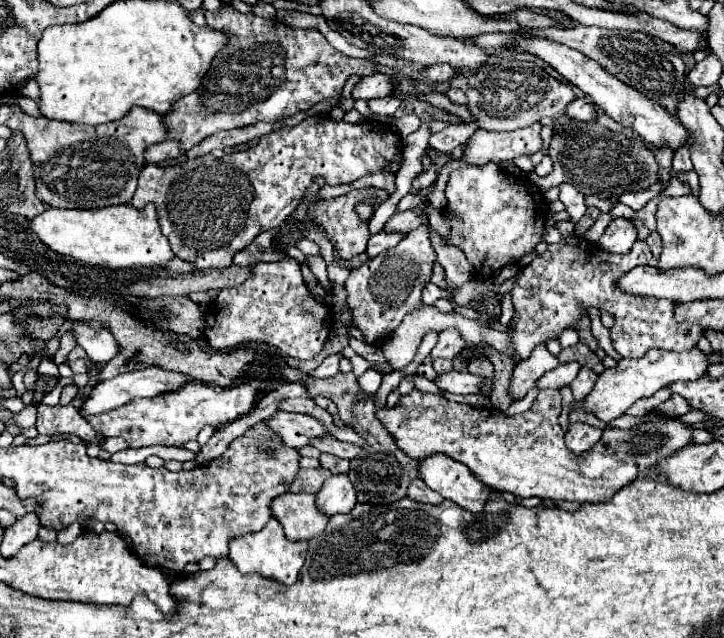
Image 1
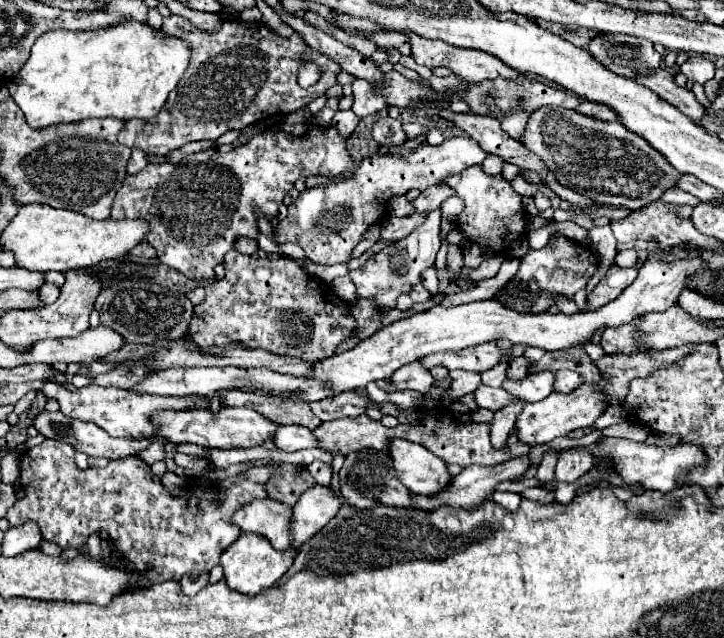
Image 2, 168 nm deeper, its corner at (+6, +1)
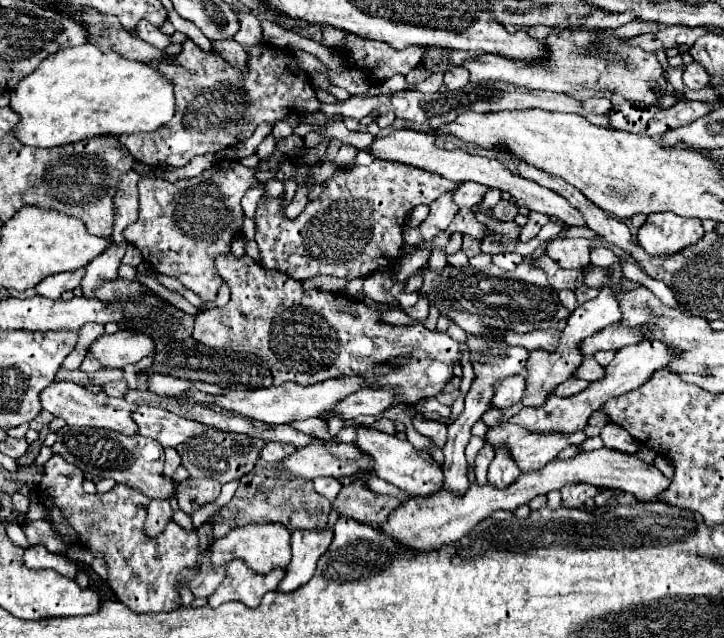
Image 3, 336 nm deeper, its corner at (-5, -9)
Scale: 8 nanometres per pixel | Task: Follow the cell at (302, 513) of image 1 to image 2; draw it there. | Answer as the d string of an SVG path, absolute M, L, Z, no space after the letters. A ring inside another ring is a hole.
M272 498L252 500L242 506L234 516L232 524L242 532L264 536L276 550L290 548L290 518L292 508Z

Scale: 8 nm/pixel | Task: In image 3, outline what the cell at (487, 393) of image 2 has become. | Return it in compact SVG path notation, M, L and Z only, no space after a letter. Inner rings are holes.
M643 340L639 344L633 344L633 346L625 346L621 350L617 350L617 356L613 358L613 362L605 368L605 378L599 380L599 382L591 382L587 390L571 396L571 398L559 398L555 394L547 396L545 404L543 406L537 406L537 408L521 408L515 416L509 418L509 422L513 424L519 424L531 432L565 432L565 434L571 434L571 432L577 432L577 430L583 430L589 416L599 410L607 400L615 398L615 396L621 396L625 392L631 392L631 390L637 390L641 384L645 384L659 368L667 366L671 360L679 358L681 352L677 348L671 348L667 346L665 342L661 340Z

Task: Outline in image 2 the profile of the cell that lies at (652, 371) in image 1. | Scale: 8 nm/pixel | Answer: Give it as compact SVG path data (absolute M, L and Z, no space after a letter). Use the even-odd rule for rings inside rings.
M582 384L570 394L552 392L548 398L540 400L540 402L524 404L524 408L516 420L516 426L514 426L514 434L520 438L520 442L524 442L528 446L546 444L546 442L554 440L556 436L566 436L568 432L572 432L576 428L592 426L594 420L604 414L604 410L606 410L604 392L600 392L600 388L592 390L590 384Z

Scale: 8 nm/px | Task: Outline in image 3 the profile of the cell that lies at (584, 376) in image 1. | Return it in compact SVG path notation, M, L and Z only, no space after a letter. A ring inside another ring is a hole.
M569 378L563 384L559 384L559 388L555 388L557 396L575 396L579 392L583 392L589 386L589 382L579 380L579 378Z

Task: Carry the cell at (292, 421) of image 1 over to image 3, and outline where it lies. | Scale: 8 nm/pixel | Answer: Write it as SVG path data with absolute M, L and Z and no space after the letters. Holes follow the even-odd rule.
M139 406L133 412L133 416L135 422L139 424L139 434L159 440L163 448L177 448L189 438L205 436L211 430L211 426L203 422L181 418L163 408L153 408L153 406Z

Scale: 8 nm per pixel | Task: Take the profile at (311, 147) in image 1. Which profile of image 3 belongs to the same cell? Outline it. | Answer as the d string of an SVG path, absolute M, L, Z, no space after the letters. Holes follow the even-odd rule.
M275 148L271 158L261 160L259 166L247 168L237 160L217 160L211 168L189 180L169 182L165 178L139 180L139 218L127 226L123 236L129 244L137 246L145 262L155 266L159 274L179 280L185 288L193 290L203 302L215 302L223 278L217 274L215 258L229 254L231 242L243 232L245 212L241 198L249 188L261 184L257 172L273 172L275 180L295 178L297 186L309 186L309 164L295 164L291 156Z

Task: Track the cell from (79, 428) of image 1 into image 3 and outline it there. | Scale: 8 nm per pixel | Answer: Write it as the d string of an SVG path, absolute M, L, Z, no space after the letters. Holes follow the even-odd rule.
M65 426L57 434L57 442L53 444L55 454L63 454L67 462L79 466L83 472L93 474L95 478L113 478L119 484L127 484L151 498L169 498L175 494L175 486L171 478L163 474L163 446L157 440L145 436L123 436L117 432L97 430L97 428L73 428Z

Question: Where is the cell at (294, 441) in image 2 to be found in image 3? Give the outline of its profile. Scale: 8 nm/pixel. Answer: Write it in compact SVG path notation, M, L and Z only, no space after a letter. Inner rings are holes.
M267 442L263 452L261 452L261 458L267 460L267 462L281 462L285 460L287 456L291 456L293 452L297 452L297 448L293 444L283 444L283 442Z

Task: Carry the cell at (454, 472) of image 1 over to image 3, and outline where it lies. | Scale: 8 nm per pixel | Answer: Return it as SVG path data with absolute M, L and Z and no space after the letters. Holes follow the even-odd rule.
M361 428L357 432L355 444L365 454L369 454L373 458L373 462L375 462L373 472L379 478L395 484L399 490L407 492L409 496L413 496L413 498L427 498L427 496L437 494L443 488L443 468L441 468L441 464L437 464L427 452L415 450L407 440L399 440L397 436L389 436L389 434L377 432L377 430Z

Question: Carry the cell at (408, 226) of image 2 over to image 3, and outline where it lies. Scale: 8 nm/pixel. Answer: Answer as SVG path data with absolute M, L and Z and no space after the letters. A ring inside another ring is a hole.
M451 192L439 200L435 200L431 204L431 214L427 216L427 220L421 222L419 230L425 242L431 242L435 238L435 234L443 228L447 228L455 216L459 208L455 208L455 204L451 204Z

